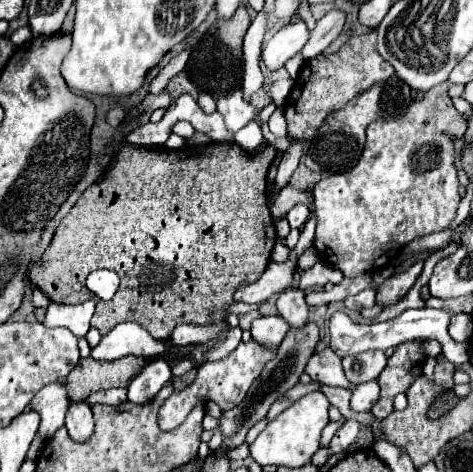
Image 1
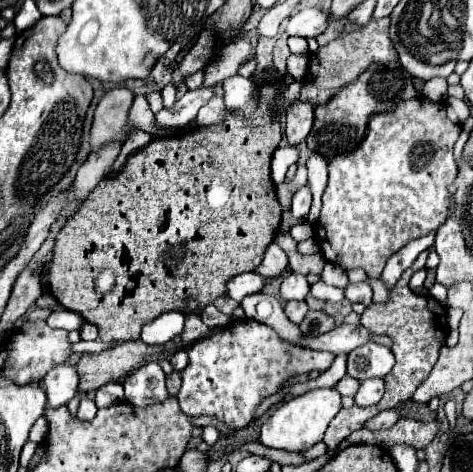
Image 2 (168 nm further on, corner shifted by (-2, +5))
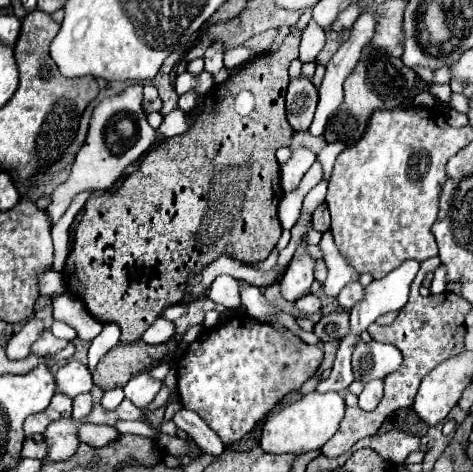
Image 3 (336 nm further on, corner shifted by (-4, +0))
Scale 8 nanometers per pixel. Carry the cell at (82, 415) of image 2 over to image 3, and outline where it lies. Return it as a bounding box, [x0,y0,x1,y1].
[72,395,92,419]

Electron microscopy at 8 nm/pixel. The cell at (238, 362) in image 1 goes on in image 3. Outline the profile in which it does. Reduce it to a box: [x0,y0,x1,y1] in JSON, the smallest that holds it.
[178,313,322,447]

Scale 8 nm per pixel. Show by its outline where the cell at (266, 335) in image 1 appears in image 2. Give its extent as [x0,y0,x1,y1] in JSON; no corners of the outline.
[284,302,308,324]

